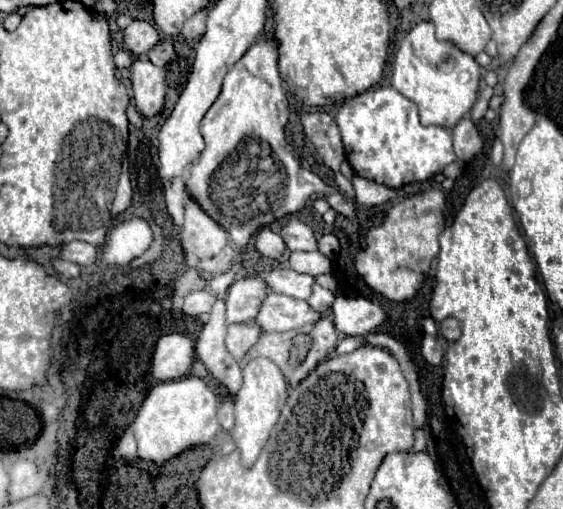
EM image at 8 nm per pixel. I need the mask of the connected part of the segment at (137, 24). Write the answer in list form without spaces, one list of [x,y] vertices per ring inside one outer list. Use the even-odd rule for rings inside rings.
[[[132,21],[124,29],[124,49],[134,55],[144,55],[160,41],[156,27],[148,21]]]

